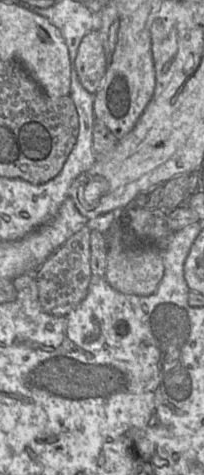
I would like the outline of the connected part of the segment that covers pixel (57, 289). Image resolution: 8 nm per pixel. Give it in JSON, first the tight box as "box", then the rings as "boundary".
{"box":[35,226,93,316],"boundary":[[[85,226],[73,234],[35,271],[39,302],[47,313],[65,316],[74,311],[86,297],[93,276],[90,266],[91,231]]]}

